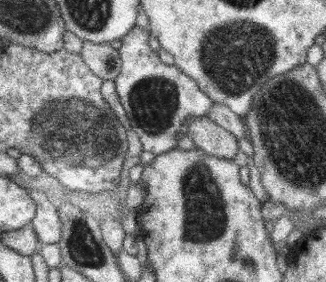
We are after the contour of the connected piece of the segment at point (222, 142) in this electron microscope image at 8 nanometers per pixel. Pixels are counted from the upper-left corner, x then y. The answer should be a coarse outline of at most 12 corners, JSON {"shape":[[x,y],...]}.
{"shape":[[205,116],[184,126],[197,149],[233,160],[237,138]]}

